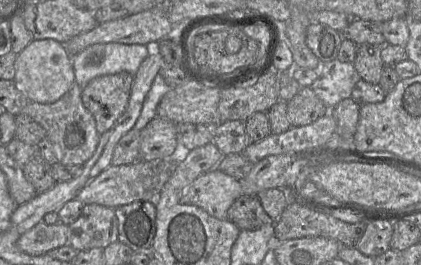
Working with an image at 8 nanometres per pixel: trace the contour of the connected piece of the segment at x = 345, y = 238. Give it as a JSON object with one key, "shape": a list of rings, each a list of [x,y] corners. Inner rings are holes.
{"shape":[[[289,201],[275,224],[274,242],[303,237],[325,237],[336,240],[341,246],[356,246],[365,232],[366,225],[364,220],[347,223],[331,213]]]}

